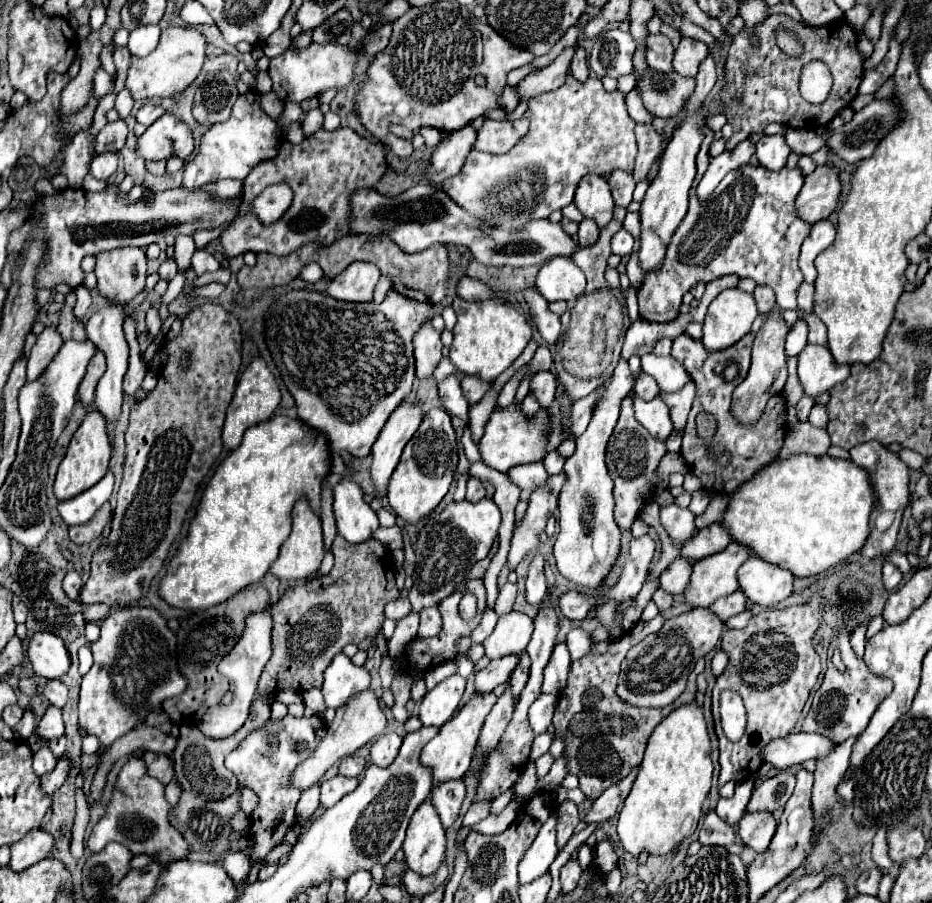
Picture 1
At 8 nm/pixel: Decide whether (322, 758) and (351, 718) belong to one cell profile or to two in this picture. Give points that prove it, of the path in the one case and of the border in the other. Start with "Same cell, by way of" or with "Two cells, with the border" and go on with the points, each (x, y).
Same cell, by way of (345, 740)

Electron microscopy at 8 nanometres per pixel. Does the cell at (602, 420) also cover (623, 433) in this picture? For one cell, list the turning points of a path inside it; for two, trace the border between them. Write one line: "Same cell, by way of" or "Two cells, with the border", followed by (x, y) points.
Two cells, with the border (614, 512), (614, 481), (610, 478), (606, 466), (606, 450), (610, 436), (619, 418), (621, 403), (627, 396)

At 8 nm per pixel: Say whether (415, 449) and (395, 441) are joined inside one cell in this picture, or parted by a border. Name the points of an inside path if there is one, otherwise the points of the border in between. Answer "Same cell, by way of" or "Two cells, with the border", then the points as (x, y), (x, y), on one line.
Two cells, with the border (385, 494), (390, 478), (398, 465), (406, 444), (412, 439), (412, 436), (414, 436), (422, 423), (423, 414)

